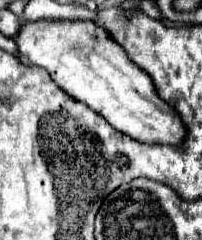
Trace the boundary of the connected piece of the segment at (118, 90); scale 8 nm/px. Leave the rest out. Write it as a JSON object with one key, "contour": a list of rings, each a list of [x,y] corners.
{"contour":[[[24,22],[18,32],[18,50],[22,60],[46,68],[52,80],[74,100],[90,106],[94,112],[116,130],[128,134],[144,144],[176,146],[184,140],[184,126],[180,116],[158,98],[150,76],[132,64],[108,32],[96,24],[52,24],[52,22]]]}

